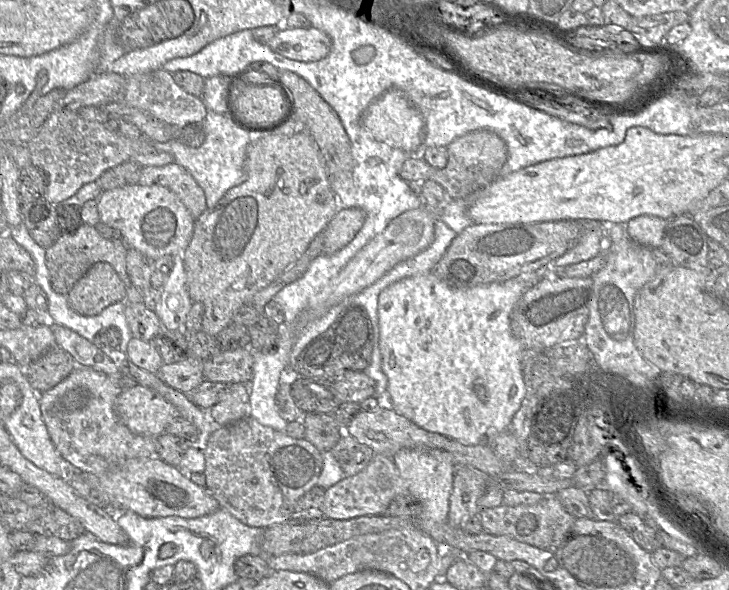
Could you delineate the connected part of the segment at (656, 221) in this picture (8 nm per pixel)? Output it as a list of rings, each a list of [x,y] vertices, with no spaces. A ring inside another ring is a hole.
[[[651,215],[637,216],[625,224],[626,235],[640,245],[660,248],[667,221]]]

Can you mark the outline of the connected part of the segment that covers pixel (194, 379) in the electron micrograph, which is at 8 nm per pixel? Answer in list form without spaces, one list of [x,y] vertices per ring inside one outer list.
[[[187,358],[180,362],[163,364],[156,375],[173,389],[189,394],[204,381],[203,361],[205,360]]]

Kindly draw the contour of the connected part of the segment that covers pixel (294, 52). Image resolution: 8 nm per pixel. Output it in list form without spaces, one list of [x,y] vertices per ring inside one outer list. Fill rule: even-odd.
[[[313,26],[308,28],[280,27],[268,45],[286,58],[301,62],[315,62],[330,53],[332,40],[325,32]]]

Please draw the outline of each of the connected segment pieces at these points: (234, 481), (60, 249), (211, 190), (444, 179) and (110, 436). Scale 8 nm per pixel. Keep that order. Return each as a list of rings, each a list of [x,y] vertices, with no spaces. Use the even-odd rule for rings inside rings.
[[[249,415],[214,431],[203,453],[207,491],[219,502],[220,507],[250,527],[266,528],[291,519],[297,501],[317,485],[323,465],[321,452],[307,439],[292,438],[286,432],[260,424]]]
[[[83,223],[73,233],[62,233],[50,247],[46,248],[45,261],[53,290],[67,295],[72,287],[82,278],[92,265],[98,262],[109,263],[116,271],[126,289],[131,281],[126,269],[128,247],[123,239],[106,239],[95,226]]]
[[[210,110],[202,122],[202,130],[206,138],[198,148],[177,139],[152,143],[155,148],[170,153],[175,163],[189,171],[205,193],[207,208],[213,208],[229,189],[247,180],[244,164],[252,134],[237,127],[226,114]]]
[[[475,130],[475,131],[469,132],[465,135],[455,139],[453,142],[451,142],[447,146],[447,151],[448,151],[448,162],[447,162],[446,167],[443,169],[437,169],[437,168],[432,167],[427,161],[425,161],[421,157],[421,151],[416,152],[416,153],[410,153],[411,157],[409,159],[407,159],[401,167],[401,170],[400,170],[401,178],[404,179],[405,181],[407,181],[408,183],[422,183],[422,182],[425,182],[426,180],[433,180],[433,181],[437,182],[438,184],[440,184],[444,188],[444,190],[447,193],[448,199],[464,199],[464,198],[467,198],[468,196],[470,196],[471,194],[473,194],[474,192],[489,185],[492,181],[494,181],[497,177],[499,177],[499,172],[507,160],[507,146],[506,146],[505,142],[496,133],[489,131],[489,130]]]
[[[76,366],[70,375],[50,390],[40,394],[39,403],[43,421],[56,450],[62,459],[81,471],[87,471],[87,458],[101,456],[106,460],[150,458],[156,455],[156,438],[131,432],[117,417],[114,404],[121,387],[108,375],[85,366]]]

